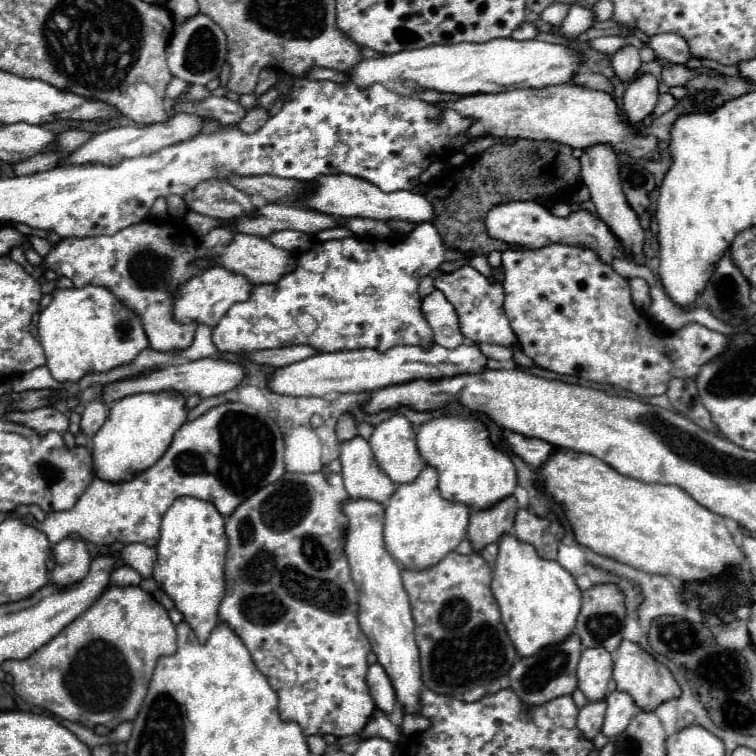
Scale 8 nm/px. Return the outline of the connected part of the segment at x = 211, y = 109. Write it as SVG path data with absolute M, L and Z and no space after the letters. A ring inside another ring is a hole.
M209 96L207 100L199 104L191 104L187 100L181 100L175 106L175 112L189 112L189 114L199 114L203 118L213 118L219 120L223 126L227 124L237 124L245 116L245 108L239 102L233 102L229 98L219 98L219 96Z

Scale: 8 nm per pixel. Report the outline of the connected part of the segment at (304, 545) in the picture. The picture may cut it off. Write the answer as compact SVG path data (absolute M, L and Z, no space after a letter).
M315 472L315 474L285 474L279 482L261 488L259 492L255 492L251 498L247 498L229 518L225 518L225 530L229 536L229 548L227 548L227 564L225 564L225 580L227 580L227 592L225 598L221 602L219 608L219 620L227 622L235 634L243 640L243 644L247 646L247 650L253 656L255 666L261 670L261 674L269 680L271 688L277 692L279 696L279 714L283 720L291 720L297 722L303 728L305 736L317 734L317 736L325 736L325 734L333 734L333 736L351 736L351 734L359 734L365 724L369 722L373 710L375 710L375 702L371 698L371 692L367 688L365 676L367 676L367 654L371 652L369 640L367 636L361 632L359 624L357 624L357 588L351 580L351 570L347 564L347 558L343 554L343 534L347 530L347 518L341 512L341 504L347 500L347 490L343 486L343 478L341 474L329 474L327 478L323 476L323 472Z

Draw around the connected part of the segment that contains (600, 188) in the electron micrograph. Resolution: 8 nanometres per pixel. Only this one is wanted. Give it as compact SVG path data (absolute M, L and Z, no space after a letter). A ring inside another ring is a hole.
M595 144L585 150L581 156L581 178L583 184L591 192L591 200L597 208L597 216L609 226L609 230L615 234L619 248L625 256L633 256L633 262L645 264L643 244L645 244L645 230L639 224L639 216L635 210L627 204L627 198L623 196L621 182L619 182L619 166L617 166L617 154L607 144Z

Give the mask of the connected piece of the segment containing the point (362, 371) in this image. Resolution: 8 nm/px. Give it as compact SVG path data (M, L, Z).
M475 342L461 344L459 348L439 348L433 344L431 348L423 346L393 346L385 352L363 348L349 352L321 352L303 362L295 362L291 366L275 368L269 374L267 386L277 394L287 396L325 396L331 392L373 392L379 388L405 384L411 380L441 380L459 374L481 374L487 368L487 356L479 350Z

